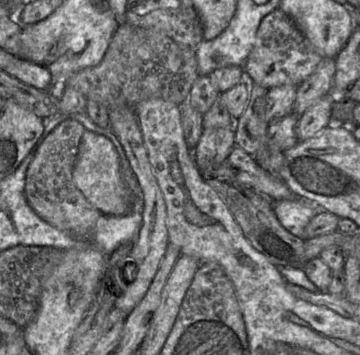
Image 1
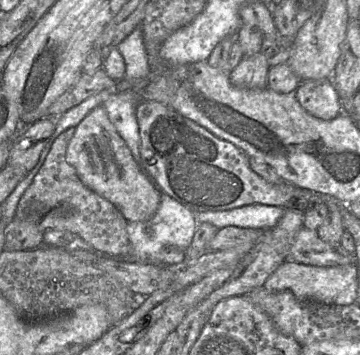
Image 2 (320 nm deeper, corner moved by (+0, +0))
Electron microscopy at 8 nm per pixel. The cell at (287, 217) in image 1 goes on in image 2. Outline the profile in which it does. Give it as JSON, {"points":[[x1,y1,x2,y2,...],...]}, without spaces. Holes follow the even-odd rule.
{"points":[[251,204,222,211,195,212,197,223,210,223,218,230,225,227,271,230,284,214,279,206]]}

